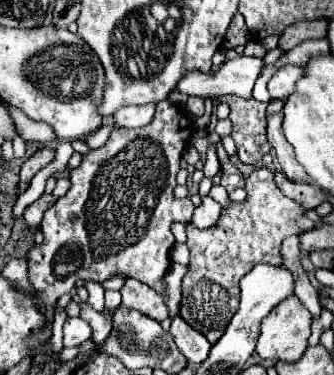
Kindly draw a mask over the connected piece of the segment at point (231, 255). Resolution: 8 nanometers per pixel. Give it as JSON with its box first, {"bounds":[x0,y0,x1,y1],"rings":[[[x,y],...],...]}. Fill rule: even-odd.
{"bounds":[179,168,313,344],"rings":[[[257,168],[247,178],[245,202],[229,202],[215,226],[199,230],[187,224],[187,246],[191,250],[189,272],[183,278],[183,300],[179,316],[215,344],[227,322],[239,308],[239,280],[259,262],[281,264],[281,242],[287,236],[311,230],[313,222],[305,216],[307,208],[287,198],[275,184],[269,168]]]}

